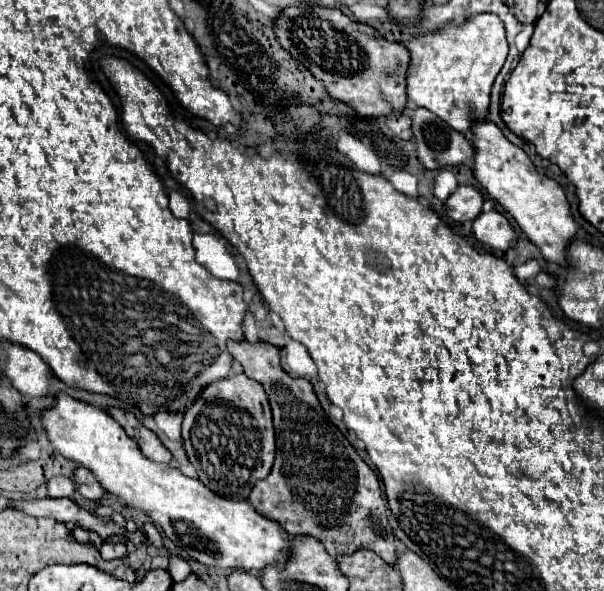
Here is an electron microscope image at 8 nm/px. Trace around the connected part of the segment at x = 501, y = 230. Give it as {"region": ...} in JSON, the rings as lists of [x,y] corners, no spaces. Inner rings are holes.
{"region":[[[496,210],[480,212],[476,216],[476,220],[472,222],[472,230],[474,230],[476,240],[480,240],[482,244],[486,244],[494,250],[500,250],[500,252],[506,252],[508,248],[512,248],[516,244],[514,228]]]}

